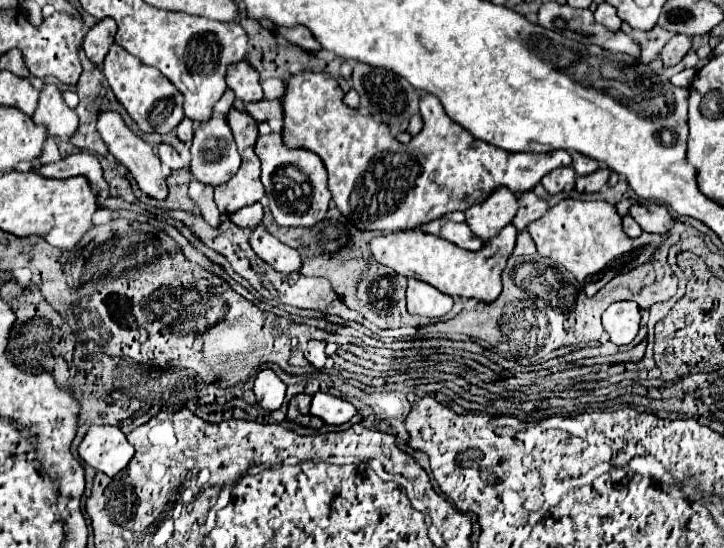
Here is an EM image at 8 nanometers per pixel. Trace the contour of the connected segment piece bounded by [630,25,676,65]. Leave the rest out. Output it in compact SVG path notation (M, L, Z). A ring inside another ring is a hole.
M656 25L652 31L632 29L630 35L632 35L632 39L640 45L640 57L638 57L638 61L640 61L640 63L644 61L646 65L650 65L650 63L658 57L662 45L665 45L676 34Z

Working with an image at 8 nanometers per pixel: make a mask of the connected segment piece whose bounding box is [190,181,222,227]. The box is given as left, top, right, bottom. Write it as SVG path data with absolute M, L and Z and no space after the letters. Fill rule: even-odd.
M192 181L192 183L190 183L190 197L192 197L192 201L198 205L202 217L204 217L212 227L216 227L216 223L220 223L222 213L216 209L216 203L214 203L214 199L212 199L212 191L214 191L212 185L204 185L204 183L200 183L200 181Z

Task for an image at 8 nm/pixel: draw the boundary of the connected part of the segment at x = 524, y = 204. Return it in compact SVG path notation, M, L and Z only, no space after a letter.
M524 191L518 195L518 199L520 199L520 207L518 207L518 213L512 221L512 225L518 231L526 229L528 223L540 219L548 211L548 203L542 197L538 197L534 191Z

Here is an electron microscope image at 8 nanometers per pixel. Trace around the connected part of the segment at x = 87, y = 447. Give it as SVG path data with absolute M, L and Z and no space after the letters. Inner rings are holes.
M90 425L78 445L80 459L106 475L116 475L120 469L124 469L124 465L128 465L128 461L132 459L132 453L134 453L134 447L126 441L126 435L112 425Z

